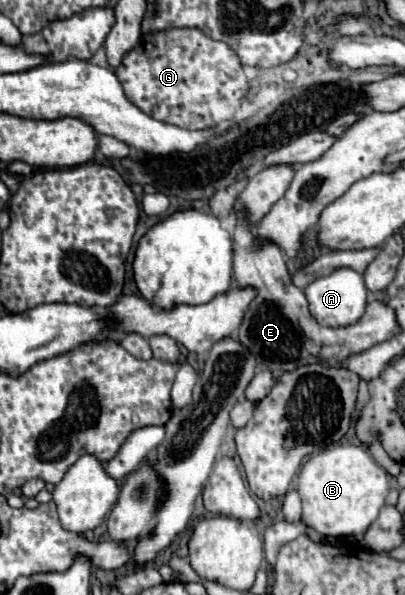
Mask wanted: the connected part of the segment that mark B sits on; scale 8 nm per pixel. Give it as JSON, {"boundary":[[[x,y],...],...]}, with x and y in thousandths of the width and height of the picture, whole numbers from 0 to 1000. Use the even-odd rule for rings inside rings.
{"boundary":[[[817,746],[798,760],[783,760],[763,766],[763,773],[738,790],[738,813],[733,827],[748,840],[748,877],[783,891],[798,901],[896,901],[911,887],[911,881],[931,871],[941,850],[951,847],[956,827],[960,827],[960,807],[951,787],[941,787],[916,760],[896,750],[872,746]]]}

